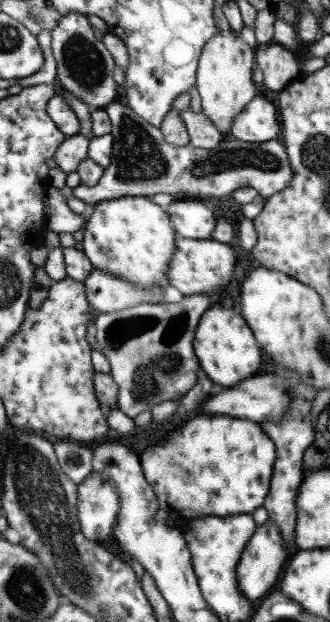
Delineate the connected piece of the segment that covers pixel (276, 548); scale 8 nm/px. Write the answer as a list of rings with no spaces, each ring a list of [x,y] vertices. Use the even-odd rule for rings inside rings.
[[[266,519],[264,523],[256,525],[246,546],[242,548],[240,560],[236,564],[236,587],[238,587],[240,595],[250,601],[266,596],[270,592],[270,588],[276,584],[280,572],[285,568],[294,551],[294,548],[284,545],[284,539],[280,537],[280,529],[276,528],[272,521]]]

